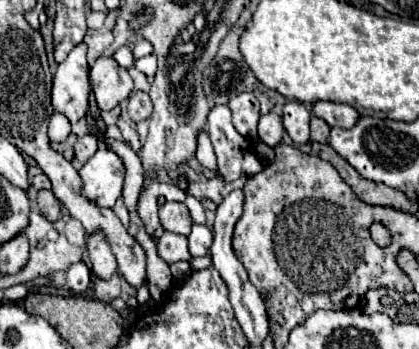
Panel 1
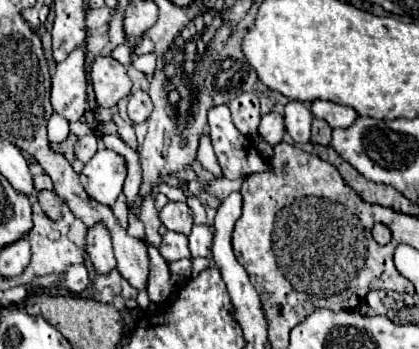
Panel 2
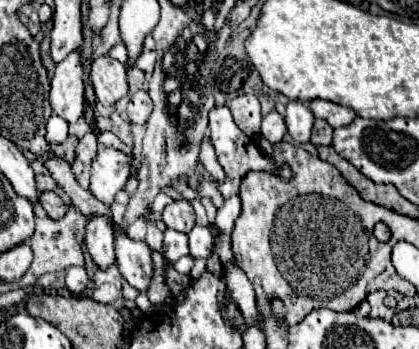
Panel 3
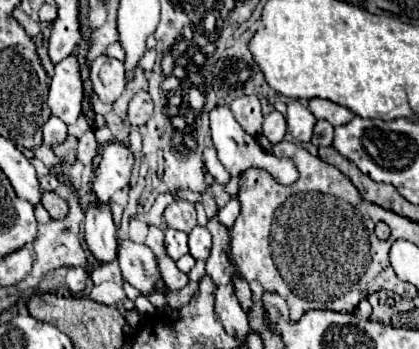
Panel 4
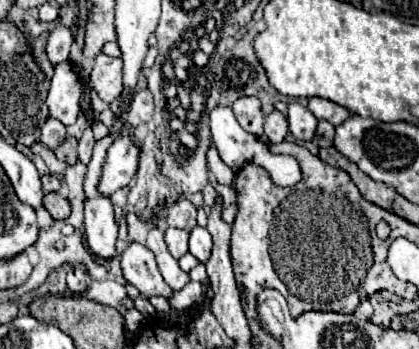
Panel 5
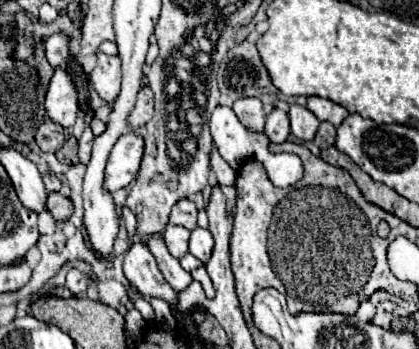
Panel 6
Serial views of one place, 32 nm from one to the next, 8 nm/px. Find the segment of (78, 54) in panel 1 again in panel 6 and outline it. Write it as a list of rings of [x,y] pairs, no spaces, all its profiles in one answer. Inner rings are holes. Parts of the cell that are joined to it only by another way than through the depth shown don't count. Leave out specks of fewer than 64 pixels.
[[[66,70],[54,72],[44,98],[44,108],[46,116],[62,128],[74,126],[78,114],[78,90]]]

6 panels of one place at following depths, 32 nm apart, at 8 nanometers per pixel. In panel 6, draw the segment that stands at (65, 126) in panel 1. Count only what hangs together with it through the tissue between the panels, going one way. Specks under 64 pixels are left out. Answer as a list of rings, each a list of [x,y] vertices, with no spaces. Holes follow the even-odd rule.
[[[44,120],[34,136],[42,152],[56,152],[64,144],[64,128],[52,120]]]

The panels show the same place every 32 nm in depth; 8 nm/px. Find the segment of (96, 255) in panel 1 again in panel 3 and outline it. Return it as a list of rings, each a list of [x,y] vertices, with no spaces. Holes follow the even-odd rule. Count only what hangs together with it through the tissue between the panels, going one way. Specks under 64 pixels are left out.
[[[90,216],[86,222],[86,248],[100,268],[116,262],[114,256],[114,226],[108,216]]]

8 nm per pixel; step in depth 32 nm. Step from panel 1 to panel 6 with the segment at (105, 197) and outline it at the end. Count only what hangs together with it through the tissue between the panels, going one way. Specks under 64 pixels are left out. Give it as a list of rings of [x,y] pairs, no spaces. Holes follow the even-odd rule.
[[[136,132],[124,134],[110,152],[110,158],[106,164],[104,188],[108,192],[126,188],[138,176],[142,154],[144,154],[142,136],[138,136]]]

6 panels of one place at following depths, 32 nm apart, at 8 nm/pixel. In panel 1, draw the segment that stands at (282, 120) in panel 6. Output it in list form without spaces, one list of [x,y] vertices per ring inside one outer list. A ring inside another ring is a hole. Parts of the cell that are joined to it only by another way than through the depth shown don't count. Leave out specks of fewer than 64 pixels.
[[[268,112],[266,116],[260,116],[260,124],[258,124],[258,136],[262,142],[266,142],[268,146],[276,146],[280,144],[282,136],[284,136],[284,126],[282,126],[282,118],[274,112]]]

